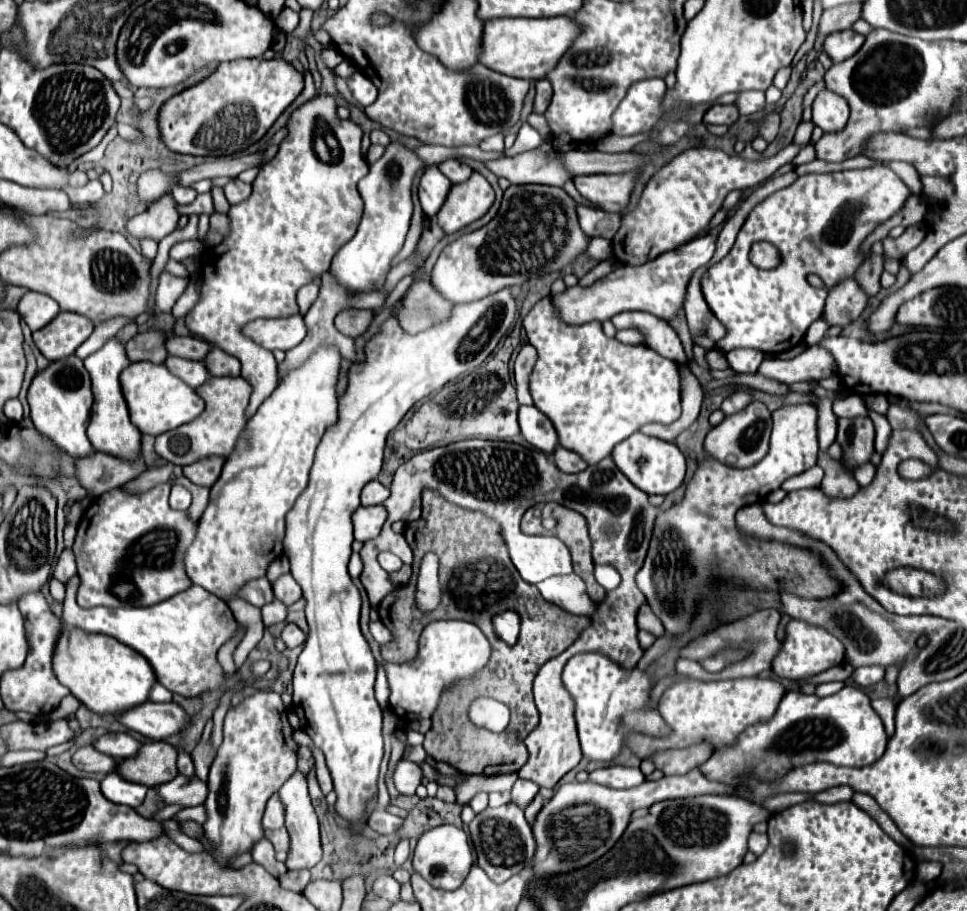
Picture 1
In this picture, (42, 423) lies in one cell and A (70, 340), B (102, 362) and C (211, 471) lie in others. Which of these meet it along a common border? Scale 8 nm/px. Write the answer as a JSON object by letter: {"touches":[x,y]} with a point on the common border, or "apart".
{"A":{"touches":[62,359]},"B":{"touches":[91,407]},"C":"apart"}

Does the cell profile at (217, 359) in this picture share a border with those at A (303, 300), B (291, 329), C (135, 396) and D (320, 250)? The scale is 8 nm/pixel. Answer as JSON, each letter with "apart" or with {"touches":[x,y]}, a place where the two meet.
{"A":"apart","B":"apart","C":"apart","D":{"touches":[230,355]}}

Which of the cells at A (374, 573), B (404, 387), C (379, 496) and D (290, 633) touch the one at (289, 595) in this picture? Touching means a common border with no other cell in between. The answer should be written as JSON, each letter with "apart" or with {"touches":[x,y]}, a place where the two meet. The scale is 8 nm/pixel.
{"A":"apart","B":{"touches":[297,582]},"C":"apart","D":"apart"}

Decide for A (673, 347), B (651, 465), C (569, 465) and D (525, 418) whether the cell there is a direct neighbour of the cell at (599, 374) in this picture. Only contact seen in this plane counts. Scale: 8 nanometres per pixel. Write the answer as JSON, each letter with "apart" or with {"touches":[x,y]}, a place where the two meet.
{"A":{"touches":[662,355]},"B":{"touches":[624,439]},"C":{"touches":[577,452]},"D":{"touches":[550,421]}}

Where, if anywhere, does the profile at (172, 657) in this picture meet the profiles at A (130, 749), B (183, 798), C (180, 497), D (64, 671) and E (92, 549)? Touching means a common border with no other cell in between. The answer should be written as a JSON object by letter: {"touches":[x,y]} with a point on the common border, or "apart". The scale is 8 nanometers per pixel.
{"A":"apart","B":"apart","C":"apart","D":{"touches":[122,643]},"E":{"touches":[123,605]}}

